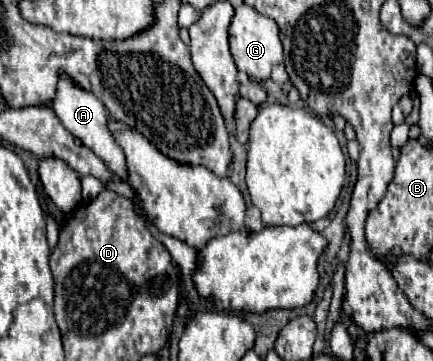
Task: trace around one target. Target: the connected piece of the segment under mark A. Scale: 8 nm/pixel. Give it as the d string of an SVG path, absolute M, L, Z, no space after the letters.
M64 72L60 74L58 78L58 86L56 86L56 96L52 100L52 110L54 114L58 116L58 120L62 122L62 126L74 136L78 138L84 146L88 146L96 156L100 156L110 170L114 170L116 174L122 176L122 180L126 180L126 160L124 160L124 154L122 154L122 148L114 142L106 122L106 108L104 104L92 94L92 92L86 92L84 88L78 88Z

